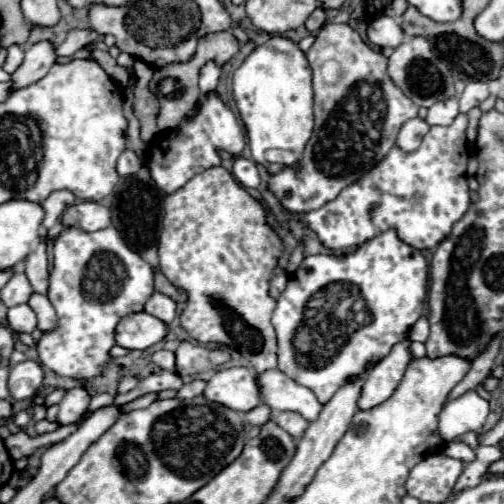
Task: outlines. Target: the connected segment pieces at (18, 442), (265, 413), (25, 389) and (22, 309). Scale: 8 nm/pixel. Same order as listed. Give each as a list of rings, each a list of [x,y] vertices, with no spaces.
[[[69,424],[69,426],[59,426],[55,432],[49,432],[49,434],[43,434],[43,436],[29,436],[25,430],[19,430],[17,434],[11,434],[7,440],[5,440],[5,446],[11,454],[13,460],[19,460],[19,458],[27,458],[31,456],[37,448],[43,448],[43,446],[51,446],[55,442],[61,442],[65,440],[79,424]]]
[[[259,404],[257,408],[253,408],[251,412],[247,412],[247,422],[251,426],[259,426],[259,424],[265,424],[269,418],[271,418],[271,408],[267,404]]]
[[[25,360],[11,368],[9,392],[15,400],[33,398],[41,386],[43,386],[43,368],[39,362]]]
[[[19,304],[19,306],[13,306],[7,314],[7,320],[9,320],[9,328],[13,332],[33,332],[35,326],[37,326],[37,316],[35,312],[31,310],[29,304]]]

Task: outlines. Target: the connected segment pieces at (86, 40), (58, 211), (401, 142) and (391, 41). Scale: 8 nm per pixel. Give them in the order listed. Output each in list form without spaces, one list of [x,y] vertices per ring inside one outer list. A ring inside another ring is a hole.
[[[85,28],[85,30],[71,30],[67,34],[67,40],[57,46],[57,56],[73,56],[79,48],[85,48],[87,44],[93,44],[99,38],[99,32]]]
[[[59,190],[59,192],[53,192],[41,206],[45,208],[45,220],[43,220],[43,226],[49,230],[51,226],[55,226],[55,222],[63,216],[63,212],[75,204],[75,196],[73,192],[67,192],[67,190]]]
[[[413,118],[413,120],[403,124],[395,146],[401,148],[403,152],[415,152],[427,132],[429,132],[429,124],[421,118]]]
[[[379,16],[373,22],[369,22],[367,36],[373,44],[377,44],[381,48],[387,48],[387,46],[397,48],[405,40],[403,30],[399,28],[399,20],[391,18],[391,16]]]

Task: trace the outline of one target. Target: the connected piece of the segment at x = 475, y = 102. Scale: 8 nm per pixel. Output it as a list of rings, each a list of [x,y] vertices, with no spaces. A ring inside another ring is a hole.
[[[475,80],[475,82],[469,82],[459,98],[459,110],[465,114],[469,112],[473,106],[479,106],[485,98],[489,96],[489,88],[485,82],[481,80]]]

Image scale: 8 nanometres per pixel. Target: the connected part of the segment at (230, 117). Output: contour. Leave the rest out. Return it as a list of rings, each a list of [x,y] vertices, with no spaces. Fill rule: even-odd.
[[[207,92],[207,100],[201,104],[201,108],[191,116],[185,118],[175,130],[161,132],[147,144],[147,168],[151,172],[153,182],[161,190],[163,196],[169,196],[183,188],[191,176],[201,172],[201,166],[219,166],[221,156],[219,150],[241,154],[245,148],[245,132],[239,126],[233,110],[217,96],[217,92]],[[183,172],[187,178],[183,178]]]

